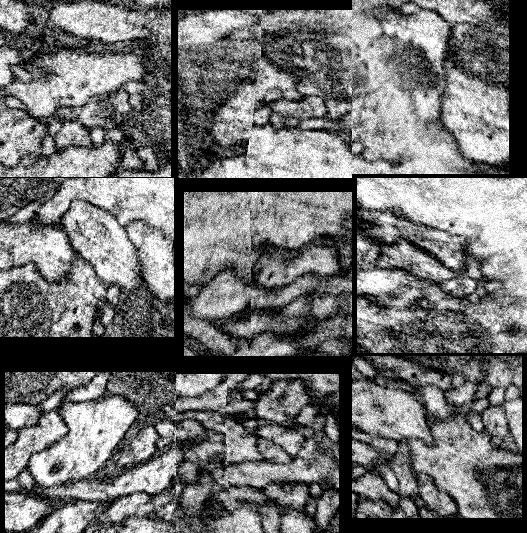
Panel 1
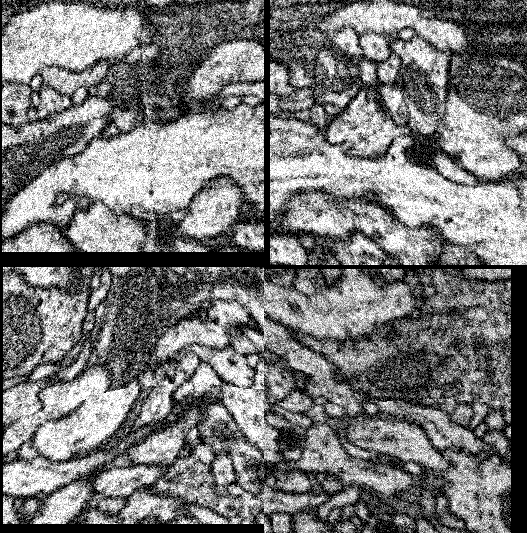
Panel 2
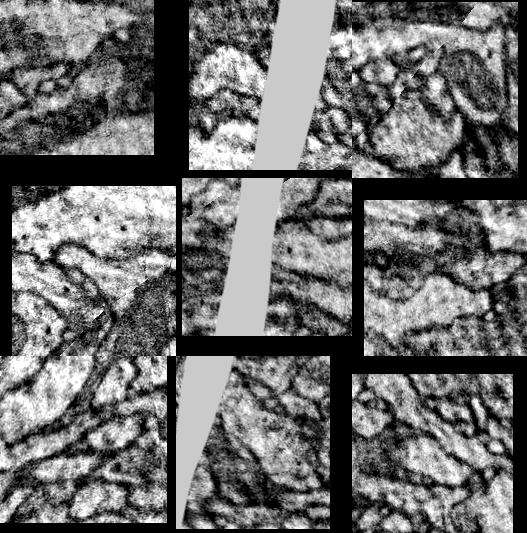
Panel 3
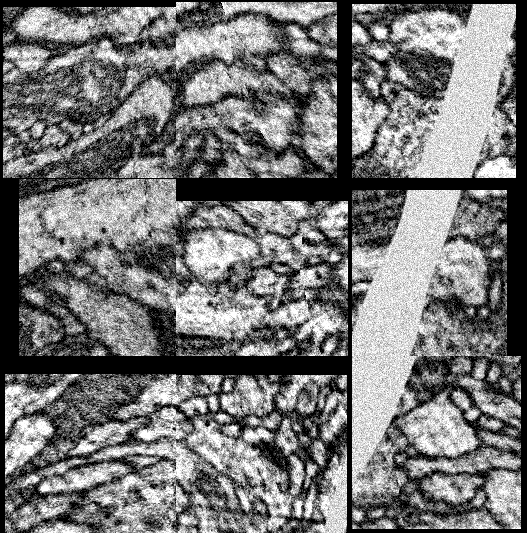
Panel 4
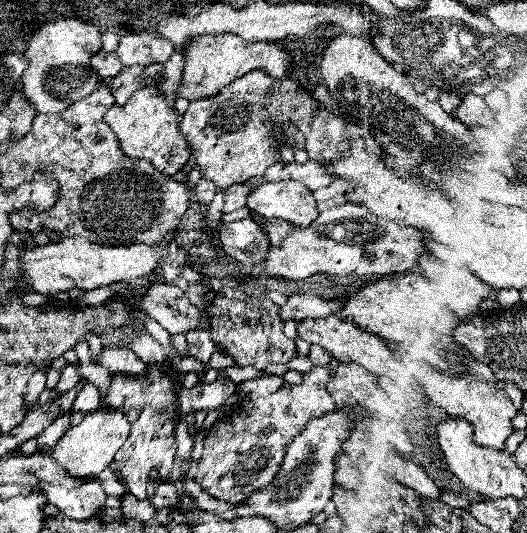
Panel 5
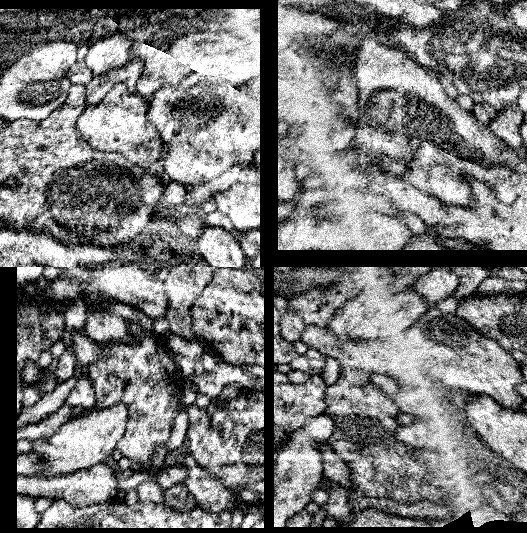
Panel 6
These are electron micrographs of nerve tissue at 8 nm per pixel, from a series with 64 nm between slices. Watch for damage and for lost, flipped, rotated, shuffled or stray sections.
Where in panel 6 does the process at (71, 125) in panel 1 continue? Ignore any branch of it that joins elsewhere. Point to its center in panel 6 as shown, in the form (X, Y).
(506, 125)

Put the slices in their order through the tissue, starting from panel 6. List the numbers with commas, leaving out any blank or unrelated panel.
6, 5, 4, 3, 2, 1

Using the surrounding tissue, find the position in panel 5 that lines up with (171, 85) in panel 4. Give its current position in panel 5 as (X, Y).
(329, 49)

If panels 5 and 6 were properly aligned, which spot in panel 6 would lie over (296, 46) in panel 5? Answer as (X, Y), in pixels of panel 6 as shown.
(330, 57)

